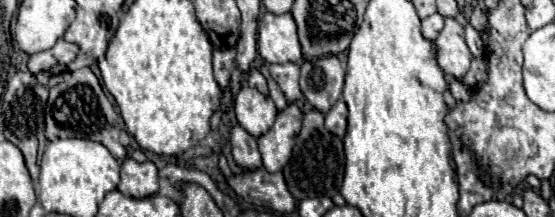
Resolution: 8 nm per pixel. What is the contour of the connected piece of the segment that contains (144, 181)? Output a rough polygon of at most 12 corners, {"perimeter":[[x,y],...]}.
{"perimeter":[[126,158],[118,190],[130,198],[158,192],[158,170],[152,162]]}

